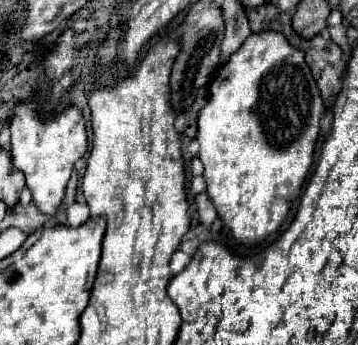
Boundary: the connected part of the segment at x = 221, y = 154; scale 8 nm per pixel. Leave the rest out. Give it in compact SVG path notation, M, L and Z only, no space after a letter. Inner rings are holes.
M265 30L251 34L241 48L231 54L231 62L227 60L215 72L209 102L199 112L199 158L205 166L203 176L217 214L239 242L253 246L283 224L291 200L299 194L313 164L313 148L323 110L325 106L305 62L305 52L295 50L281 32Z

